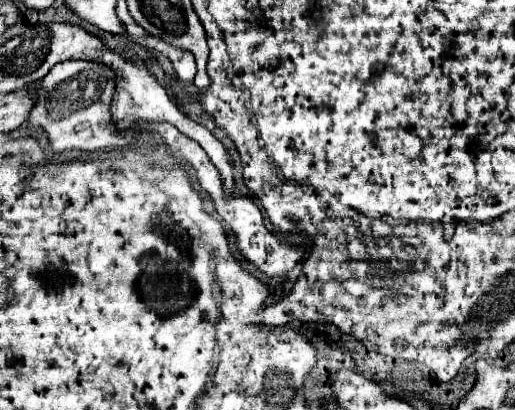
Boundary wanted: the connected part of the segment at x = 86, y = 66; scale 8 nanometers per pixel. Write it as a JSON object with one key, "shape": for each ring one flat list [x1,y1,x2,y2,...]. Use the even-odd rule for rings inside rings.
{"shape":[[64,61,38,83,38,103,24,123,32,129,44,129,56,153,66,149,96,151,108,147,108,133,112,133,112,87,116,87,116,71,104,63,94,61]]}

